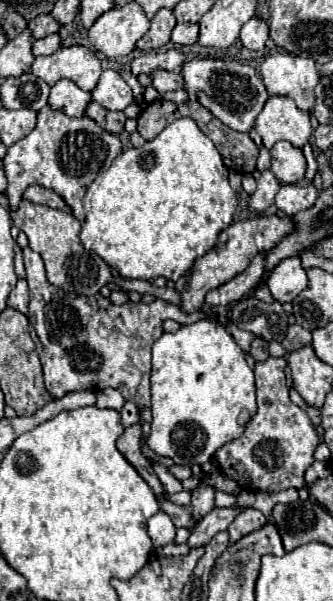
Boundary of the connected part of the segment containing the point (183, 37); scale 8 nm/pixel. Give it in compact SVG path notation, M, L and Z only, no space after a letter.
M192 22L176 24L170 40L172 40L172 44L180 44L180 46L194 44L198 40L198 24L192 24Z

